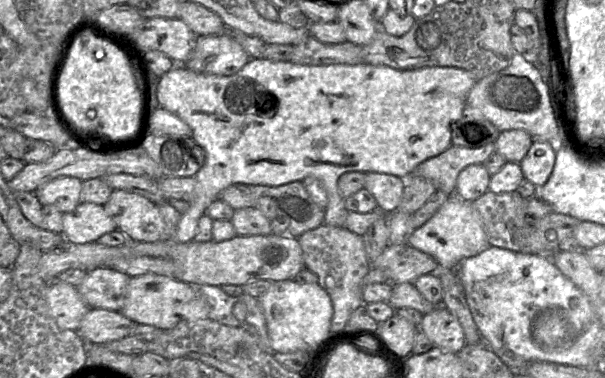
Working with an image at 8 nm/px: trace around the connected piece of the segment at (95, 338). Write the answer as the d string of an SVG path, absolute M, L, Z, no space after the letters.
M90 308L77 332L87 344L108 344L131 336L135 324L119 311Z

